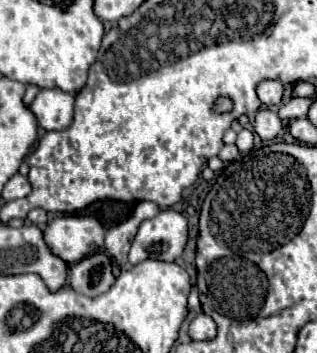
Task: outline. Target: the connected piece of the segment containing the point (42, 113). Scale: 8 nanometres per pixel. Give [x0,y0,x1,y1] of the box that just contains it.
[30,89,74,131]

